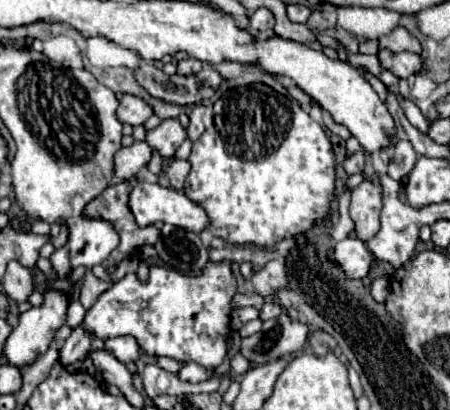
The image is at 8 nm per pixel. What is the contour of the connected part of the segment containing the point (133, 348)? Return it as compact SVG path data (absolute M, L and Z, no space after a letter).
M118 336L118 338L108 338L104 346L110 354L114 354L120 362L134 362L138 358L138 344L132 336Z

